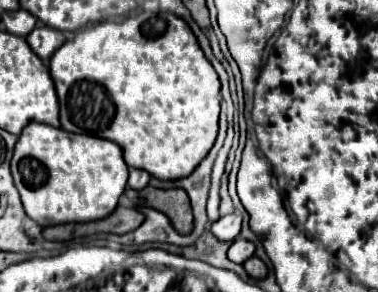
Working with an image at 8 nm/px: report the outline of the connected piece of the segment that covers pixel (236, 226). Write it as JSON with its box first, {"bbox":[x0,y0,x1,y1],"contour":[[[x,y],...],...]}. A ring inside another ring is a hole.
{"bbox":[211,215,241,241],"contour":[[[225,215],[211,225],[211,233],[221,241],[233,241],[241,231],[241,217],[239,215]]]}

